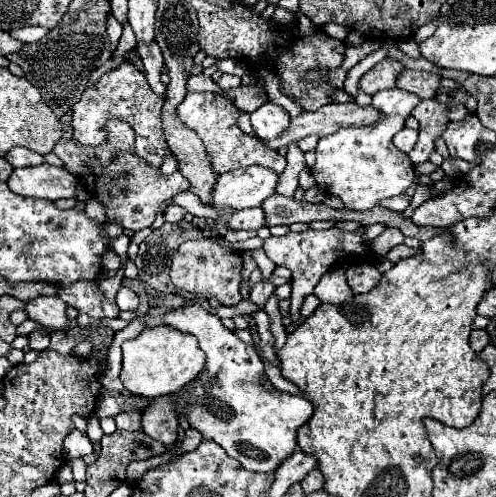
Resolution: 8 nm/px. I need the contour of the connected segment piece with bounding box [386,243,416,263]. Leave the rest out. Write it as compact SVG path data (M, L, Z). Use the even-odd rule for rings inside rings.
M402 243L402 245L396 245L396 247L392 247L392 249L386 253L386 259L390 259L392 263L396 263L396 261L400 261L400 259L406 259L406 257L412 257L412 255L416 255L416 249L412 249L412 247L406 247L406 245Z

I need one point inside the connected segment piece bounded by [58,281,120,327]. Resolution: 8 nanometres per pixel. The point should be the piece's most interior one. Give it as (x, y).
(85, 296)

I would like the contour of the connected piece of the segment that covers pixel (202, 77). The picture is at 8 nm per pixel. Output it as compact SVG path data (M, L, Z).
M208 73L192 75L188 79L188 91L212 91L212 93L222 93L222 89L210 79Z

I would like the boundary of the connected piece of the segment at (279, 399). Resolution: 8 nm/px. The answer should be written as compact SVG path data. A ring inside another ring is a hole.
M198 301L168 311L162 325L192 333L206 355L206 377L176 399L178 415L186 413L194 429L206 439L216 441L230 457L240 461L246 471L274 473L298 447L296 433L312 417L312 403L298 395L264 391L258 383L264 375L264 365L254 345L240 341L220 323L220 317L206 311Z

